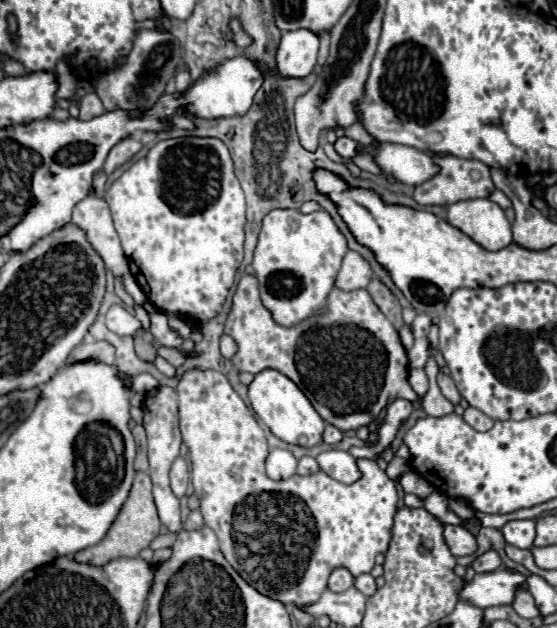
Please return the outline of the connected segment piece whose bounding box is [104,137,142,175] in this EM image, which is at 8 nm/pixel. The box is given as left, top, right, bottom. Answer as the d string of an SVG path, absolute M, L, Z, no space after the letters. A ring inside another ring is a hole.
M128 137L128 141L120 141L120 145L116 145L116 147L108 153L106 163L104 163L104 173L110 175L116 167L120 167L120 165L124 165L126 161L130 161L140 149L142 149L142 143L136 141L136 139L132 139L132 137Z

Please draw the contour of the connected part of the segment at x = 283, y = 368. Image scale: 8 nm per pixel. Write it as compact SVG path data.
M242 275L232 299L232 311L226 319L224 333L230 335L238 345L238 353L232 357L232 363L238 371L258 375L264 369L276 369L284 373L308 397L318 415L326 423L338 427L340 431L356 431L368 425L380 415L384 407L388 407L396 399L406 399L410 403L420 401L420 397L408 383L408 355L398 337L398 331L374 305L366 289L340 291L334 287L328 295L324 313L312 315L292 327L282 327L274 321L272 313L262 305L258 279L254 275Z

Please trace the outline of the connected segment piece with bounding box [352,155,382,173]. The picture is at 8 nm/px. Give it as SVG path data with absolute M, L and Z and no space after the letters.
M358 155L358 157L354 157L352 159L362 171L370 171L370 173L382 173L380 169L378 169L378 165L372 161L372 157L368 157L368 155Z

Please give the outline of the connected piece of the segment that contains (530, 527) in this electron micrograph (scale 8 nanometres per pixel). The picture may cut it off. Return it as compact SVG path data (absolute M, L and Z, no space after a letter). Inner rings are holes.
M510 521L502 527L504 539L508 545L514 545L518 549L532 549L534 545L534 521Z

